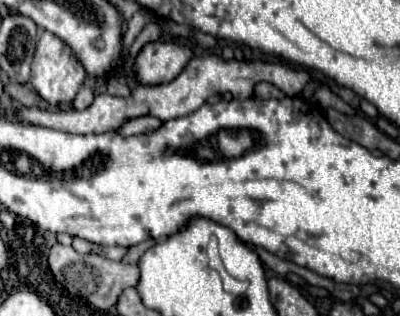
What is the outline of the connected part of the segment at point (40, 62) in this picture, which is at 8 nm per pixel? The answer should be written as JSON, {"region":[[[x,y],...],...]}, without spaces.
{"region":[[[45,31],[37,41],[35,59],[31,65],[31,85],[35,87],[35,91],[49,103],[69,103],[75,99],[77,91],[85,83],[85,77],[85,67],[81,65],[77,55],[73,55],[71,47],[57,39],[53,33]]]}

